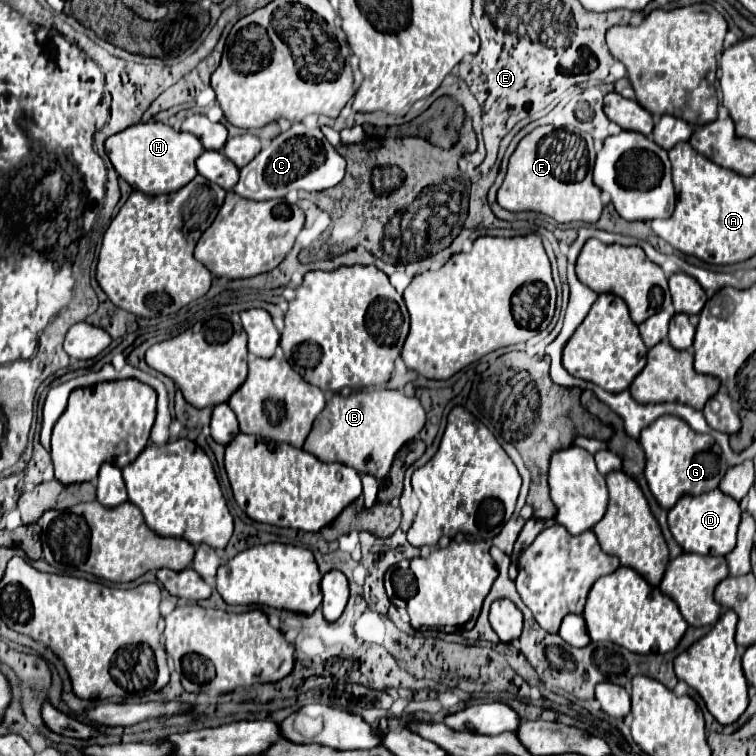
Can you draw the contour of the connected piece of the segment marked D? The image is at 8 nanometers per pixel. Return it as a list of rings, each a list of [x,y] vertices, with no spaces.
[[[715,489],[701,495],[681,497],[677,505],[669,511],[669,529],[675,541],[689,553],[726,556],[735,547],[739,519],[741,519],[739,503],[733,497],[725,495],[721,489]]]

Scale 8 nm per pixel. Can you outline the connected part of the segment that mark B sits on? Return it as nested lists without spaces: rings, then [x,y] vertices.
[[[359,391],[349,397],[335,393],[325,409],[317,415],[313,429],[303,445],[305,451],[329,463],[337,461],[357,469],[361,475],[371,473],[383,479],[393,463],[395,453],[413,439],[425,425],[425,409],[419,399],[407,397],[403,391]]]

